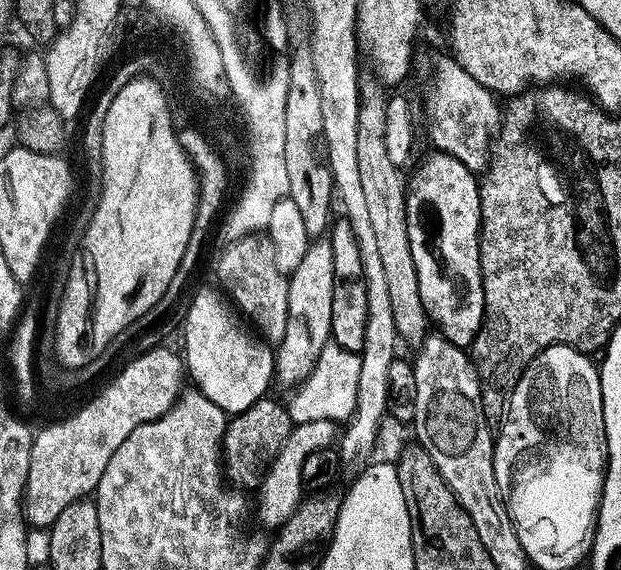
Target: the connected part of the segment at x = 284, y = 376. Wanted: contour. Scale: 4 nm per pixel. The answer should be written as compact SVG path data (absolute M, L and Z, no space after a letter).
M317 238L307 250L307 258L288 277L289 281L289 317L287 334L276 349L276 383L300 386L312 374L319 362L323 348L333 340L333 302L335 300L335 254L333 241L329 238Z

